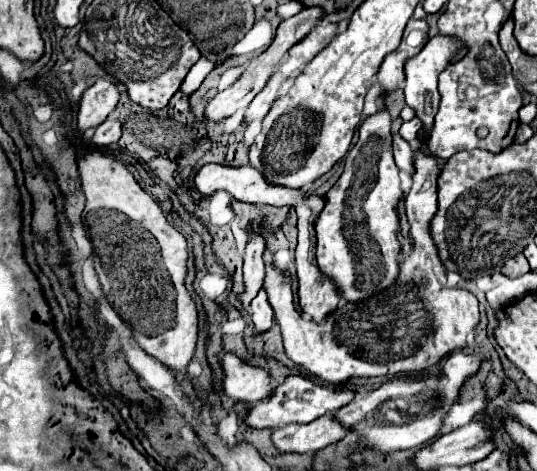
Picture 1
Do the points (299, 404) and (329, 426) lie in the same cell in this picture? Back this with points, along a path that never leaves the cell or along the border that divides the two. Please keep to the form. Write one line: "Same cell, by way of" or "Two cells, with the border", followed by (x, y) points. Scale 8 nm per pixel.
Two cells, with the border (273, 429), (278, 429), (291, 423), (307, 424), (317, 420), (320, 416), (334, 413)

